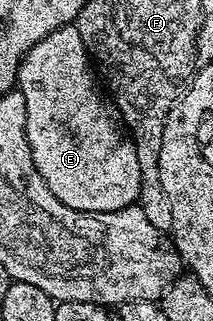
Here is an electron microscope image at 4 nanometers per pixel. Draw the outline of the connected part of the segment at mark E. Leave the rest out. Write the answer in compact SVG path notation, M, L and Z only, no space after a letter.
M67 24L64 28L53 30L53 34L41 38L41 42L37 42L23 55L23 60L19 63L17 90L25 94L27 142L31 160L45 186L49 186L49 190L61 203L78 212L116 212L132 207L138 201L141 168L137 166L137 150L117 127L105 100L103 105L103 100L95 89L94 79L96 80L93 75L93 61L87 54L85 42L81 42L78 27Z

